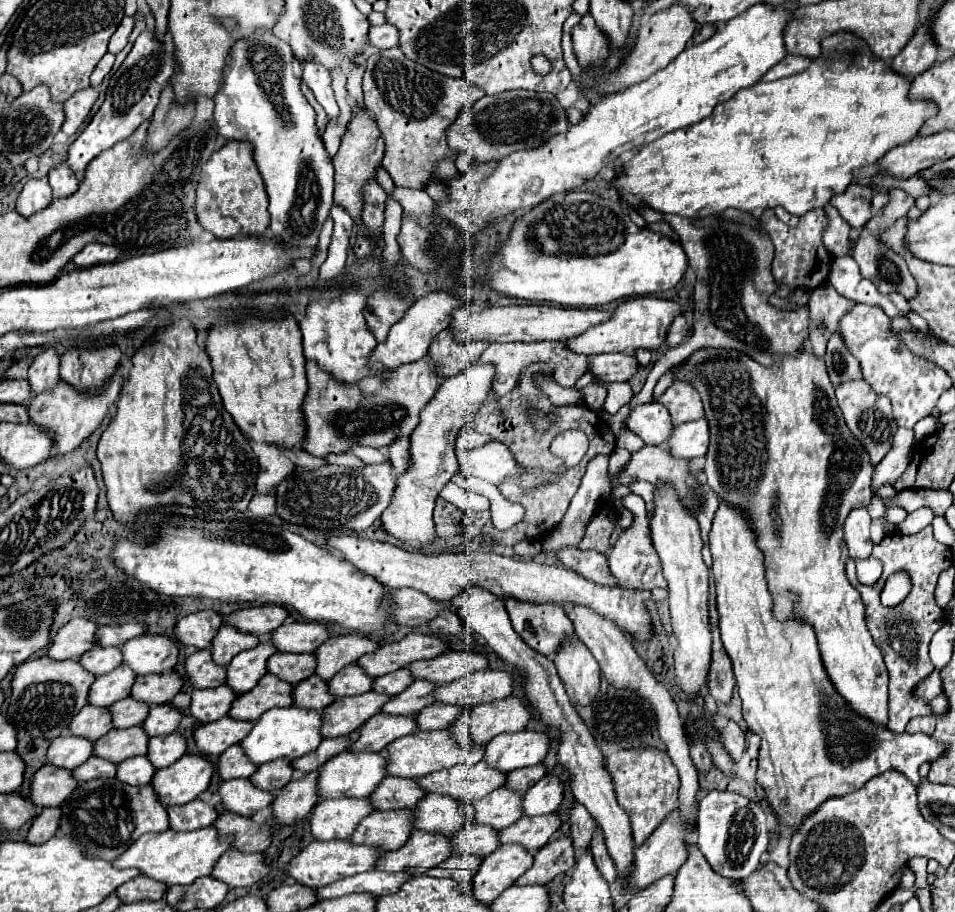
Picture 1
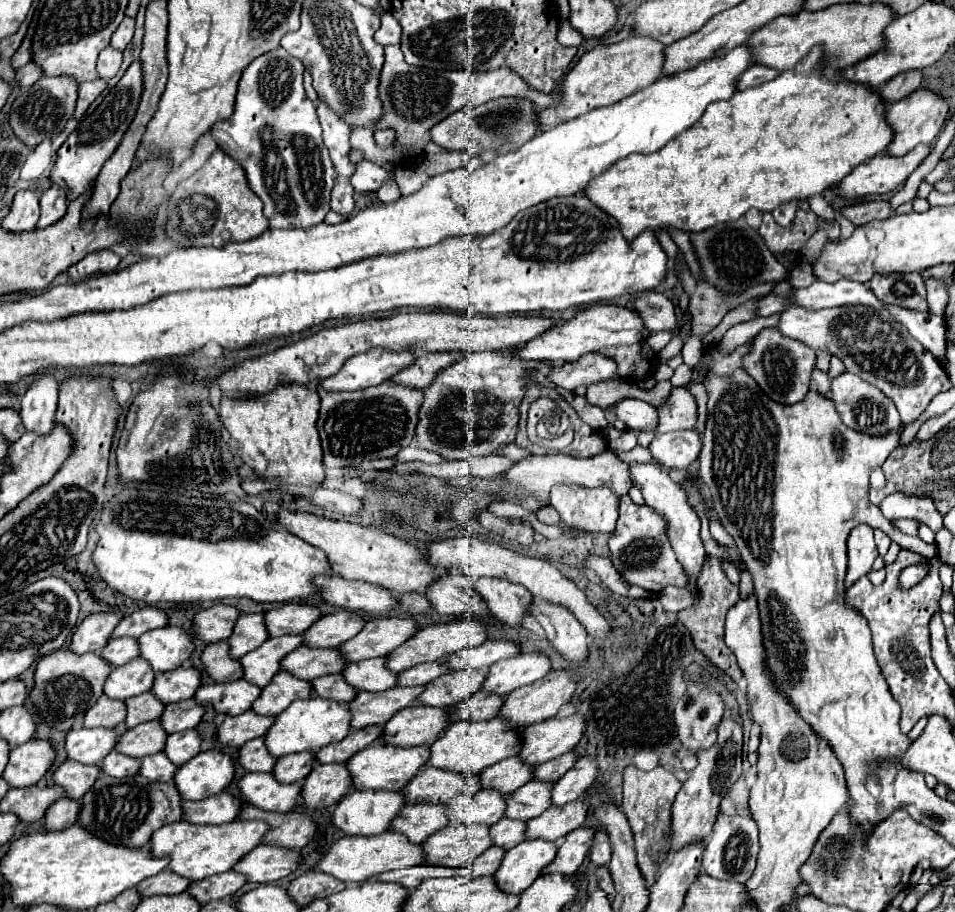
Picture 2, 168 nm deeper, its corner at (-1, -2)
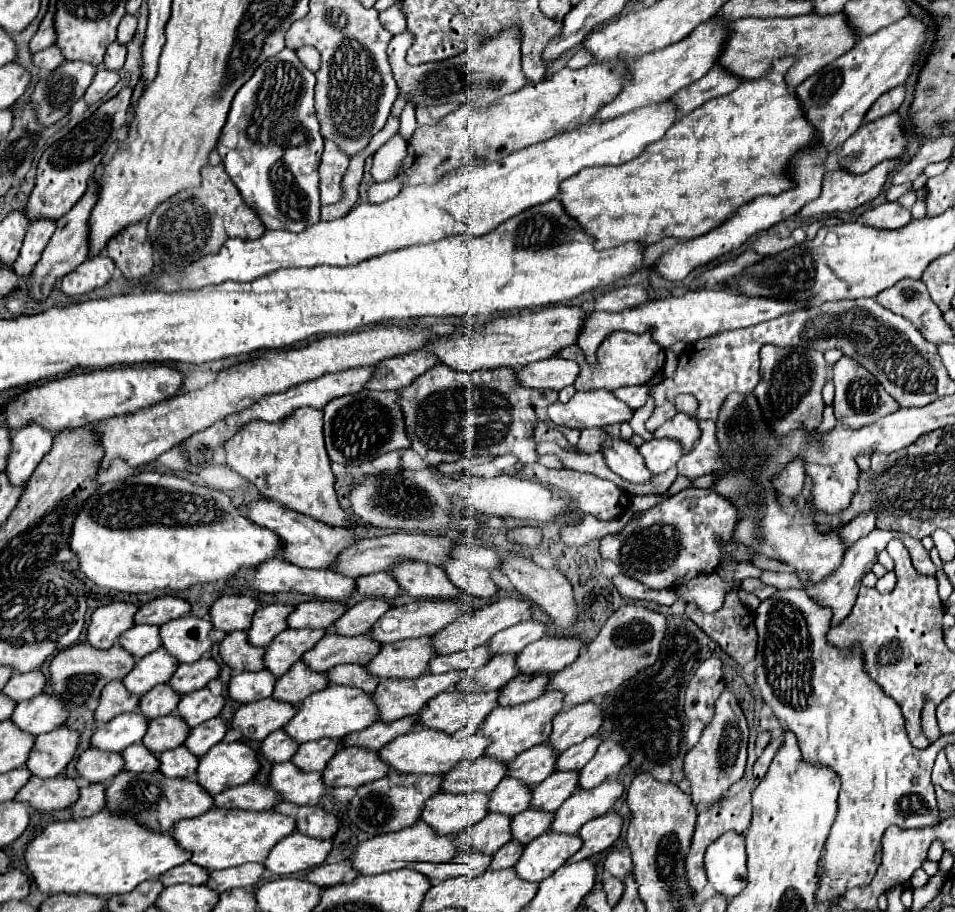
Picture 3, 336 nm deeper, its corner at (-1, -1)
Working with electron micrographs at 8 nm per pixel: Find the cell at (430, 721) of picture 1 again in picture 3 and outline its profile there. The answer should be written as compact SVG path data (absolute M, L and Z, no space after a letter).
M524 674L516 676L500 690L502 692L500 706L516 706L542 696L548 680L550 680L550 674L542 674L542 678L526 678Z

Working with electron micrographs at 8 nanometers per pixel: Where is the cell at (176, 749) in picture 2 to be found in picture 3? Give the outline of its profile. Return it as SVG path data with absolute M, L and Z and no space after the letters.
M220 716L210 718L204 724L190 730L190 736L186 738L184 746L196 756L204 756L214 744L222 742L226 730L228 730L228 724Z

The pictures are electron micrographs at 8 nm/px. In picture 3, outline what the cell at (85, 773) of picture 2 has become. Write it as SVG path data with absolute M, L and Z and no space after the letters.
M88 748L86 752L80 754L76 768L80 776L86 778L88 782L106 782L114 778L114 774L124 770L124 762L122 762L122 754Z

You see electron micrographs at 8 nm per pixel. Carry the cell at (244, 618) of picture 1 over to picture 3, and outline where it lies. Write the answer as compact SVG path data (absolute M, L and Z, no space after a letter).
M310 600L296 606L296 610L288 616L290 628L328 628L332 626L342 614L346 612L346 606L340 602L322 602L322 600Z

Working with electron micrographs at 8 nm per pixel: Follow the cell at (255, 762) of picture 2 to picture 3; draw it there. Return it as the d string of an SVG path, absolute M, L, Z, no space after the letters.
M278 730L274 734L270 734L262 744L260 750L262 754L270 760L270 762L286 762L292 760L292 756L298 750L298 742L294 742L284 730Z

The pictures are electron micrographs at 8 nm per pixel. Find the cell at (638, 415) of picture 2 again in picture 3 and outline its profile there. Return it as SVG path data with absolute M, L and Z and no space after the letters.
M588 390L576 392L568 404L554 402L548 408L548 418L556 426L566 428L604 428L590 424L622 424L632 418L632 412L624 402L620 402L608 390Z

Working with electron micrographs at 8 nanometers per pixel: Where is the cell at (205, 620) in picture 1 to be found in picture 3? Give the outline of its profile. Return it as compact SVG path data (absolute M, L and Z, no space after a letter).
M246 594L222 596L220 600L214 602L210 610L210 618L214 628L224 632L248 630L256 608L258 608L258 600L252 596L246 596Z

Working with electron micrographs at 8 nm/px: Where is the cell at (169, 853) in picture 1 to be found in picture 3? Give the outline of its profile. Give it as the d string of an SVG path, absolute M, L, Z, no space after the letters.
M212 808L196 818L186 818L176 822L174 838L178 846L192 852L192 862L208 870L222 870L240 866L246 862L264 862L268 852L296 830L296 822L290 816L282 816L274 810L254 812L254 810L222 810Z

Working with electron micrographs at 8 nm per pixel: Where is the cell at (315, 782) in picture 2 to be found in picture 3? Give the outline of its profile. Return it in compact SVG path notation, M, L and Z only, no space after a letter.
M358 746L342 748L326 766L324 782L332 788L350 786L358 788L372 780L386 776L390 770L378 762L378 750L362 750Z

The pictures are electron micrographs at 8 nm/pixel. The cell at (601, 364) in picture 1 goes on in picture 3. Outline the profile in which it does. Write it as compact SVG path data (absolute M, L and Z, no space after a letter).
M548 358L542 362L532 362L516 370L516 382L526 388L550 388L562 390L574 384L578 376L578 364L562 358Z

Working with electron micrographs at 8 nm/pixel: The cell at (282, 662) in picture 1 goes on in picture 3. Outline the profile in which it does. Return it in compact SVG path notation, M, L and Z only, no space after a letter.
M326 634L322 642L318 642L310 652L302 656L302 660L316 672L328 672L338 664L366 664L374 654L378 654L380 646L370 638L370 634L362 636L338 636Z

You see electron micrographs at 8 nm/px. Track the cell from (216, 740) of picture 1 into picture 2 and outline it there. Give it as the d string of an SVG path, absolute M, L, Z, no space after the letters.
M246 711L236 717L224 717L218 725L216 741L224 747L242 747L246 741L262 737L274 719L256 715L254 711Z

